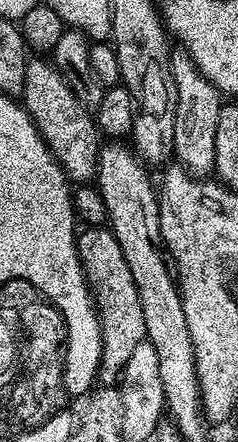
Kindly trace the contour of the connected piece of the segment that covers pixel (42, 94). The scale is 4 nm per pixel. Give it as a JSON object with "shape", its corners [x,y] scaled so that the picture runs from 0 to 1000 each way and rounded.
{"shape":[[[130,129],[105,156],[105,192],[88,208],[88,231],[147,276],[164,308],[197,321],[197,333],[231,353],[235,369],[265,382],[265,394],[303,416],[366,414],[403,403],[416,382],[424,339],[424,299],[399,285],[378,249],[349,244],[315,206],[277,188],[269,163],[244,161],[227,140],[197,143],[181,129]]]}

